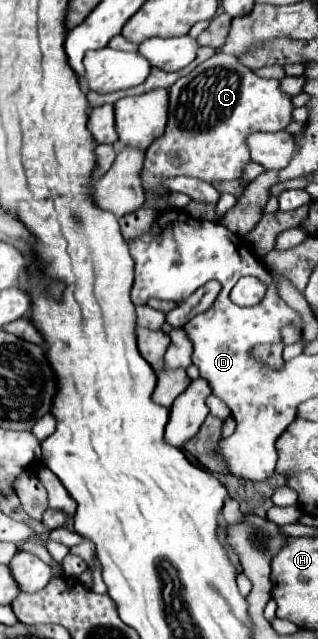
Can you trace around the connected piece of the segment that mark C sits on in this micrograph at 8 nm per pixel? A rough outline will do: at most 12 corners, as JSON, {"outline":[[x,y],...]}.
{"outline":[[232,55],[170,87],[144,189],[242,177],[246,137],[292,123],[290,95]]}

